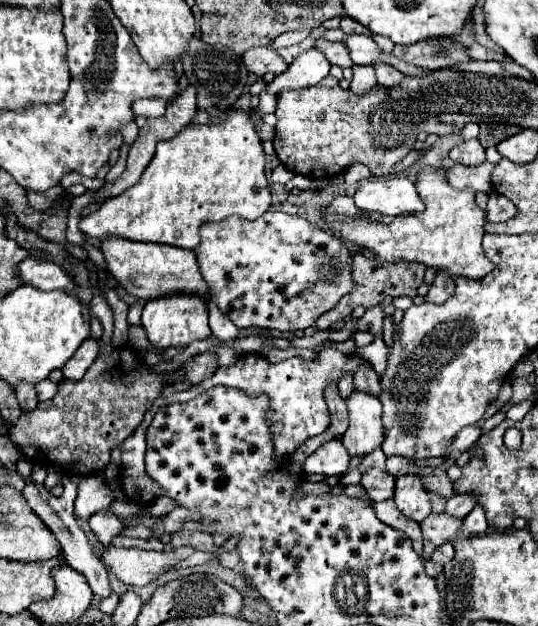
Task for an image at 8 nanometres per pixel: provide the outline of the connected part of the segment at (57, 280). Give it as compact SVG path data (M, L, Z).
M33 256L19 262L17 276L23 284L31 284L39 290L65 290L67 294L77 292L77 284L65 274L65 270L61 270L61 266Z

